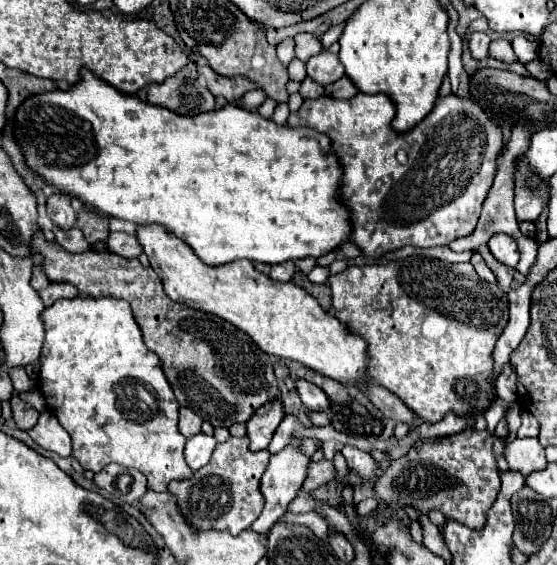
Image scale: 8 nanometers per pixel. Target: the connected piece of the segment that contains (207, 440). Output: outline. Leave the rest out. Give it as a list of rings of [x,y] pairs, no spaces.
[[[197,433],[191,439],[187,439],[185,459],[187,459],[189,467],[197,471],[203,465],[207,465],[211,455],[213,455],[215,445],[217,445],[217,439],[213,435],[205,435],[205,433]]]

